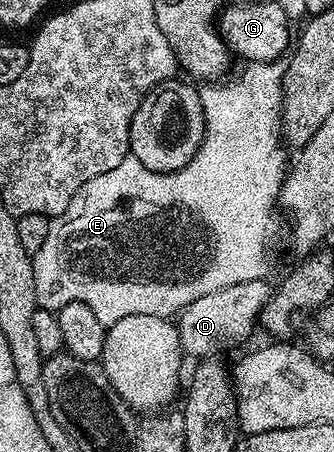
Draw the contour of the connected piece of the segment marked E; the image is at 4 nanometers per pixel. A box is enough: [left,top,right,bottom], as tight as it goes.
[33,62,287,325]

